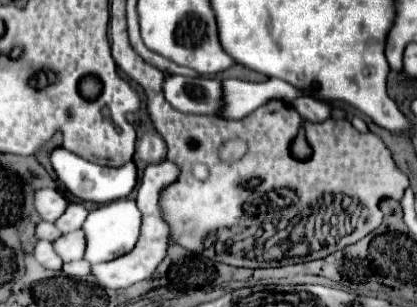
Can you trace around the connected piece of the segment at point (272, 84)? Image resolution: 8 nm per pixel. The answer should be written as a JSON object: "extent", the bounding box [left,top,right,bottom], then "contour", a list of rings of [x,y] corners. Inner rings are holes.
{"extent":[221,79,303,119],"contour":[[[225,79],[225,115],[221,117],[243,119],[271,99],[293,103],[299,97],[303,97],[303,93],[297,87],[279,79],[267,79],[263,83]]]}

